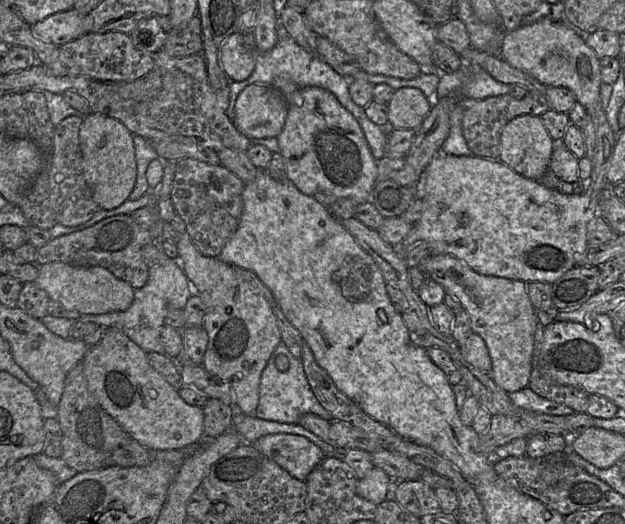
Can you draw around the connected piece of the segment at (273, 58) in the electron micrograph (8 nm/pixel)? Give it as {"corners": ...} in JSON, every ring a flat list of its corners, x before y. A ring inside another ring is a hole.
{"corners":[[278,24,278,41,276,45,267,52,256,52,256,64,252,74,244,81,230,81,229,83,229,105,227,117,230,121,234,120,235,102,240,92,252,84,270,85,275,77,287,74,289,78,300,88,320,87,333,93,341,105,347,109,360,124,369,148,375,158,379,160,385,156,385,145,387,135,383,127,373,123,366,115,365,108,358,106,351,98,349,93,350,81,338,74,330,65,324,62,317,54,299,46,294,39,288,34,285,28]]}

